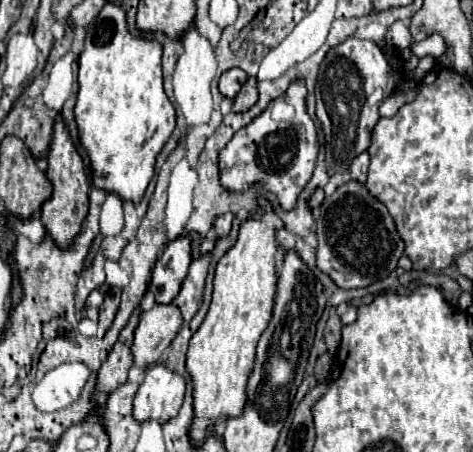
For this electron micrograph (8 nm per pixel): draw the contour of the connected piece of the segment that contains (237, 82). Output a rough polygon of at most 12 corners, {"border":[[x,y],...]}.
{"border":[[241,68],[221,76],[219,90],[227,98],[241,90],[249,78]]}

